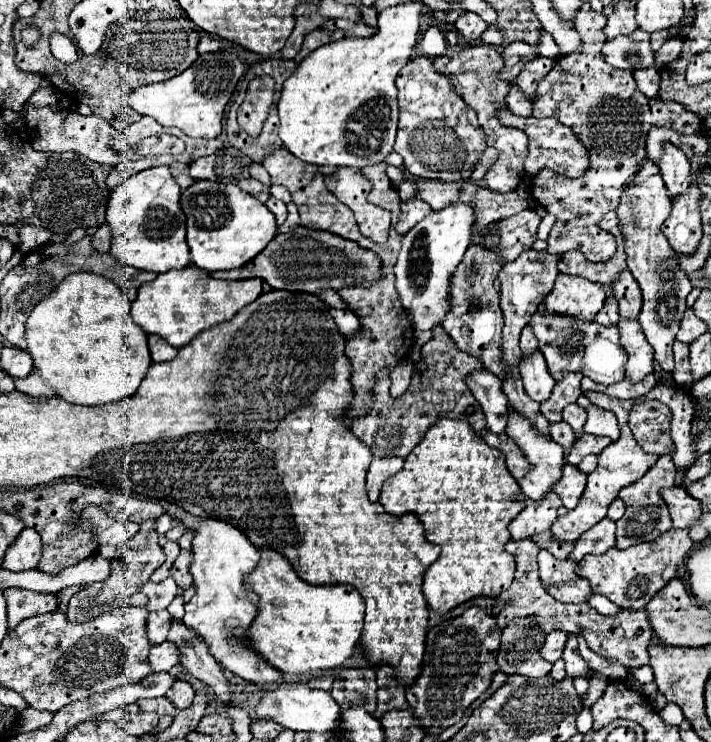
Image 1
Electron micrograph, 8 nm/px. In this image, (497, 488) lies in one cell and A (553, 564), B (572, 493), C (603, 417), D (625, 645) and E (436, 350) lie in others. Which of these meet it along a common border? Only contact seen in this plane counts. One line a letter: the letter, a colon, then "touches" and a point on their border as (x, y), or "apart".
A: apart
B: apart
C: apart
D: touches (515, 567)
E: touches (434, 421)

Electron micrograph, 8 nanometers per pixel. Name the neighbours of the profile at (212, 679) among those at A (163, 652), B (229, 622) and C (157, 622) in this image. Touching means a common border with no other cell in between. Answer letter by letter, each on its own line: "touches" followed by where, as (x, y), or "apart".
A: touches (177, 649)
B: touches (205, 644)
C: touches (169, 629)

